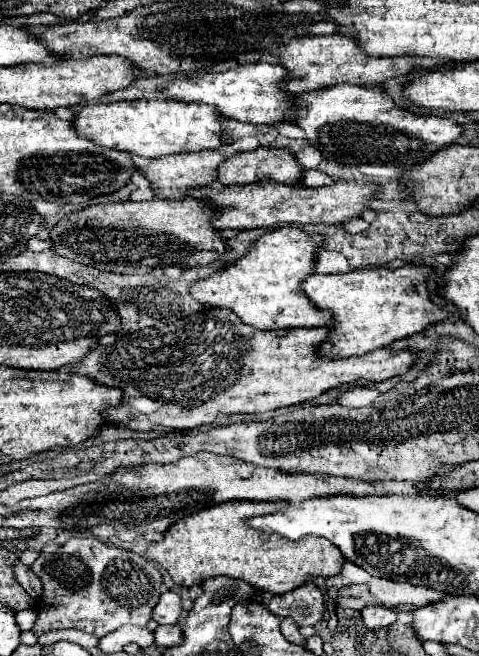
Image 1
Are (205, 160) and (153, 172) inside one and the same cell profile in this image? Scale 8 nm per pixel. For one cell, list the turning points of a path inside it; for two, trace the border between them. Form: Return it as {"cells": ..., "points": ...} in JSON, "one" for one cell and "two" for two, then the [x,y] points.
{"cells":"one","points":[[178,167]]}

